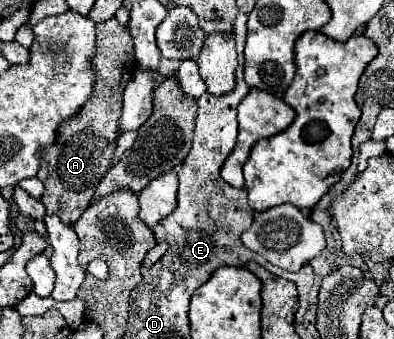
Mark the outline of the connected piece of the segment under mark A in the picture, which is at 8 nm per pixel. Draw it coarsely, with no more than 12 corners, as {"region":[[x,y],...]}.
{"region":[[116,17],[96,25],[94,91],[42,151],[46,215],[74,225],[112,165],[136,69]]}

